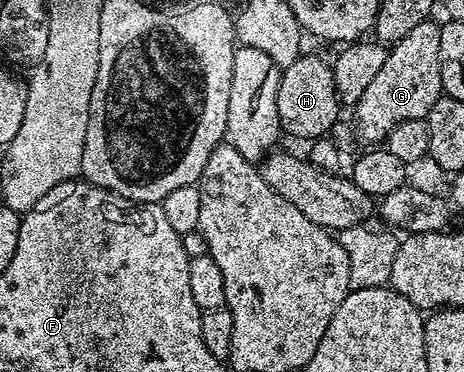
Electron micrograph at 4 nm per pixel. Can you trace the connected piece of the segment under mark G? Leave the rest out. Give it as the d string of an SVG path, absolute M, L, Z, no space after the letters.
M429 20L417 24L407 36L402 36L388 51L386 64L374 76L373 82L362 92L354 107L356 113L355 137L364 144L380 144L402 120L427 119L430 108L444 94L442 68L438 60L440 26Z

